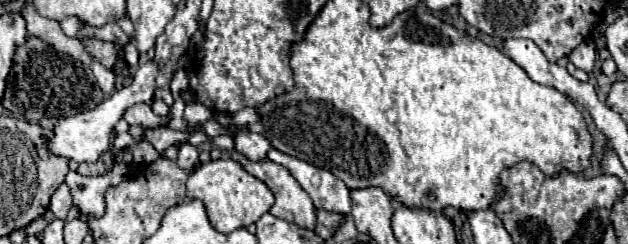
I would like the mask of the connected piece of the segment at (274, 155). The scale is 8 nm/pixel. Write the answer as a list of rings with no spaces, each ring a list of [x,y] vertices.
[[[276,149],[268,151],[268,159],[284,165],[290,171],[290,175],[310,195],[316,209],[326,209],[342,215],[350,213],[352,209],[350,189],[342,179],[336,179],[336,175],[332,175],[330,171],[324,171],[300,159],[292,159],[290,155],[284,155],[282,151],[276,151]]]

